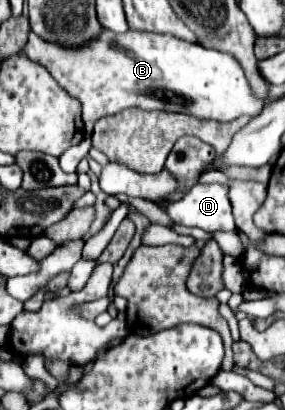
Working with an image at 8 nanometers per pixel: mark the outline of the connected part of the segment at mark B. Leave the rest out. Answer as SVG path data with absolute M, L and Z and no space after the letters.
M107 29L93 43L81 49L63 49L39 39L33 31L25 45L25 53L47 67L55 81L83 105L85 131L93 131L95 119L115 115L127 107L159 109L229 123L241 115L255 117L263 111L265 101L253 95L243 67L233 55L207 49L171 35L127 31L115 35Z

